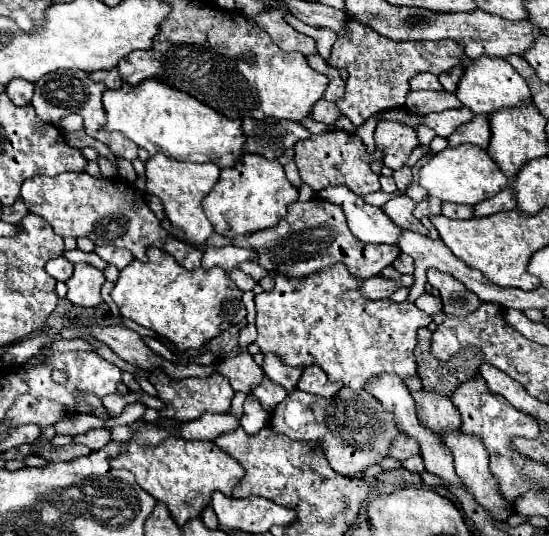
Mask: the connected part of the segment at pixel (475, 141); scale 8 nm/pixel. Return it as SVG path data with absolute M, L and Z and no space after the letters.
M476 115L472 121L458 127L448 137L448 143L450 143L450 147L470 143L470 145L476 145L480 149L486 149L486 143L490 143L490 135L492 133L490 133L490 125L488 125L488 117L486 115Z

